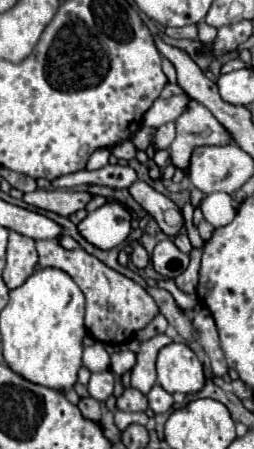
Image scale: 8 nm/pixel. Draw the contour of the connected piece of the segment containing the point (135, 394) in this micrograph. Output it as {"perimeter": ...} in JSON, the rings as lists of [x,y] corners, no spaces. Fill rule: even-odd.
{"perimeter":[[[126,388],[122,392],[122,396],[118,396],[116,400],[116,410],[124,410],[124,412],[144,412],[148,408],[148,400],[142,392],[134,390],[134,388]]]}

